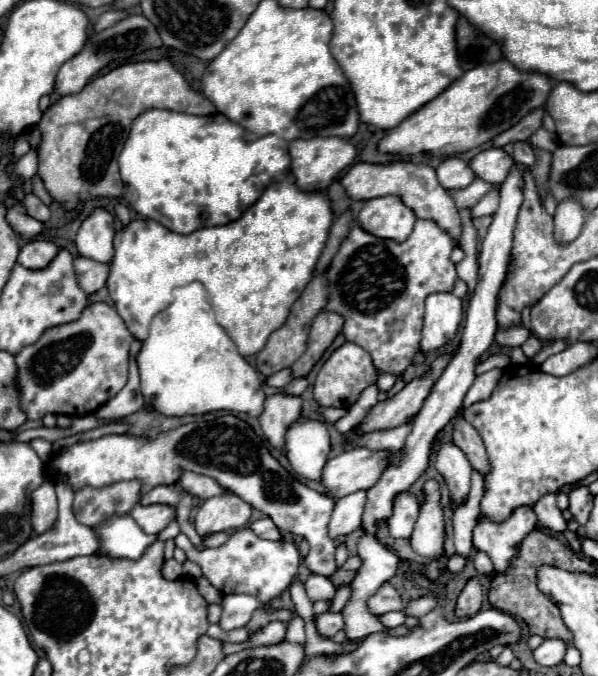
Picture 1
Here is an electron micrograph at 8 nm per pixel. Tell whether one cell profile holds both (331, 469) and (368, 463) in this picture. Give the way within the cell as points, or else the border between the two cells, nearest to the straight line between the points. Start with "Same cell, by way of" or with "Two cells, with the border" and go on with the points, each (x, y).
Same cell, by way of (350, 470)

